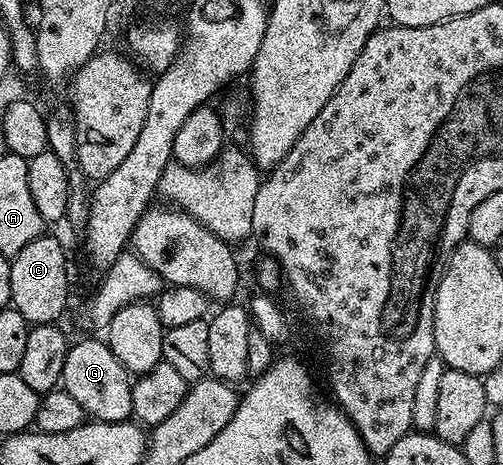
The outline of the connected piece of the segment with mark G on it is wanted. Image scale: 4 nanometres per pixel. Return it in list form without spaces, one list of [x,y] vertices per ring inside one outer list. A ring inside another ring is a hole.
[[[101,338],[82,339],[71,342],[70,352],[64,361],[61,390],[72,393],[80,409],[91,420],[100,423],[124,423],[133,416],[132,389],[134,384],[130,372],[116,361],[116,353]]]

